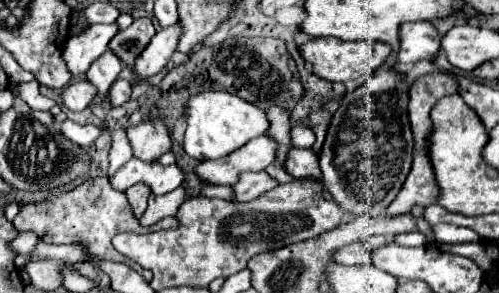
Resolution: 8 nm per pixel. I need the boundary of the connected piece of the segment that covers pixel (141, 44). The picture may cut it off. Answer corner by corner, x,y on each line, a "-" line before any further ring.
135,18
127,30
121,30
113,36
109,48
123,64
133,68
135,60
147,48
147,44
155,34
157,34
155,26
149,18

